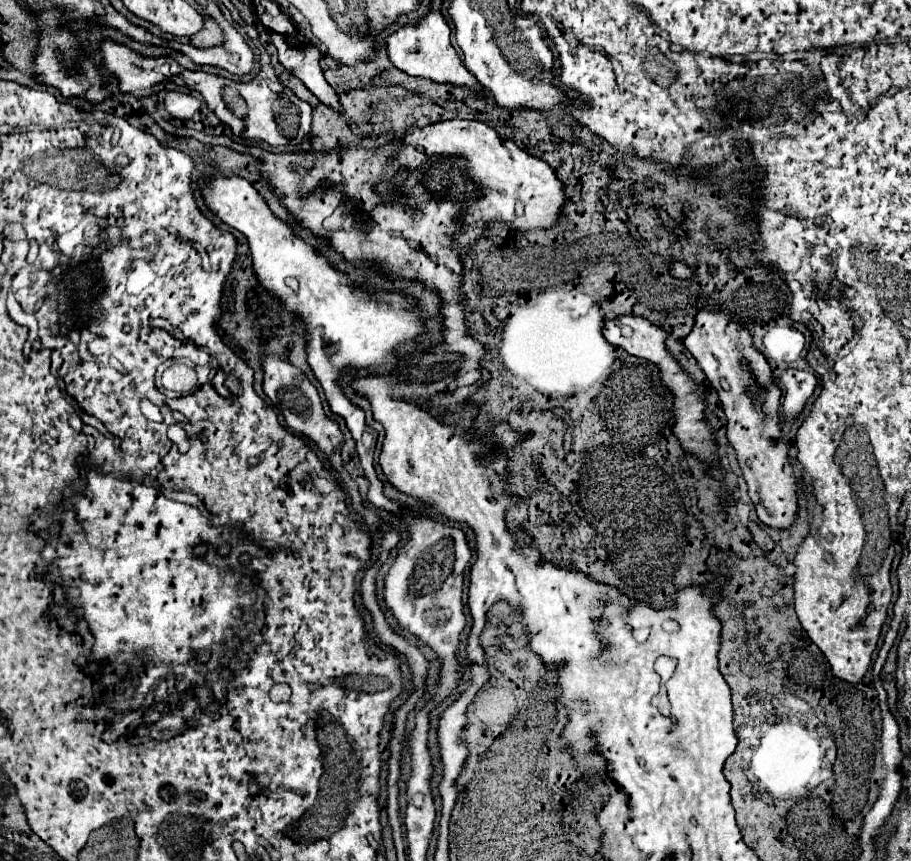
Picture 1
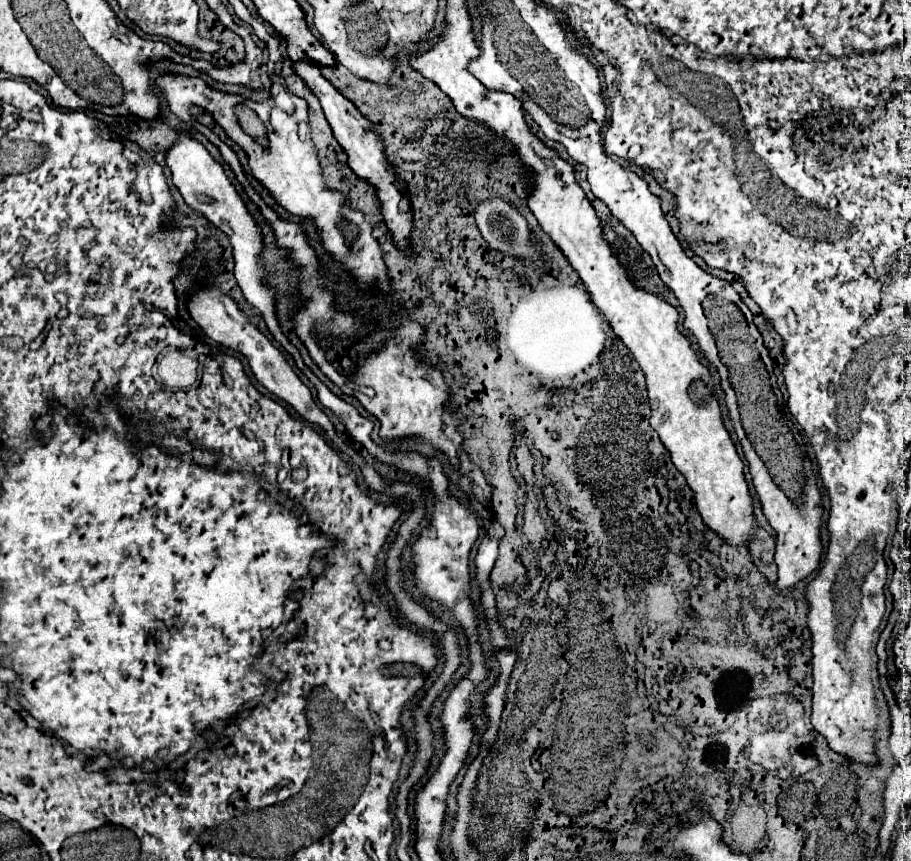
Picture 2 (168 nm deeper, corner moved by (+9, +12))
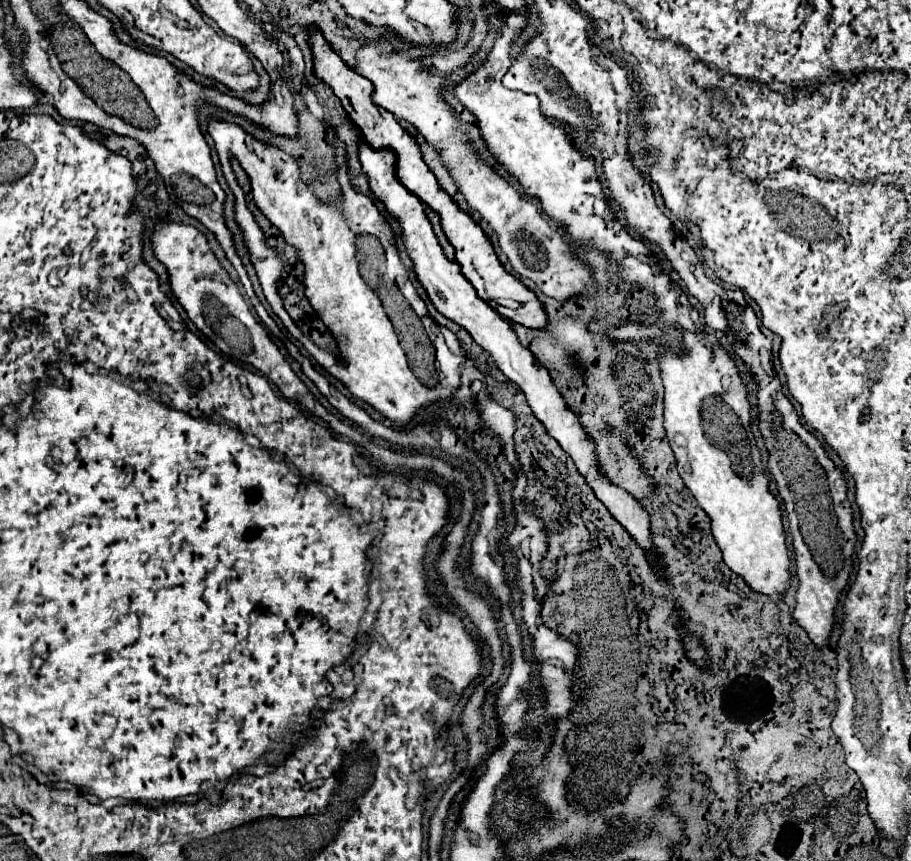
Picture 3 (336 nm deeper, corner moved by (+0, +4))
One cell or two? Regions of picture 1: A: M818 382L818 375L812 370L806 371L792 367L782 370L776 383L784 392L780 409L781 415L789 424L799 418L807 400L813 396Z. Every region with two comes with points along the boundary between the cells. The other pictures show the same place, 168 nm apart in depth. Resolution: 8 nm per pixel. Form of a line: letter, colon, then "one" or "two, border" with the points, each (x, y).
A: one

